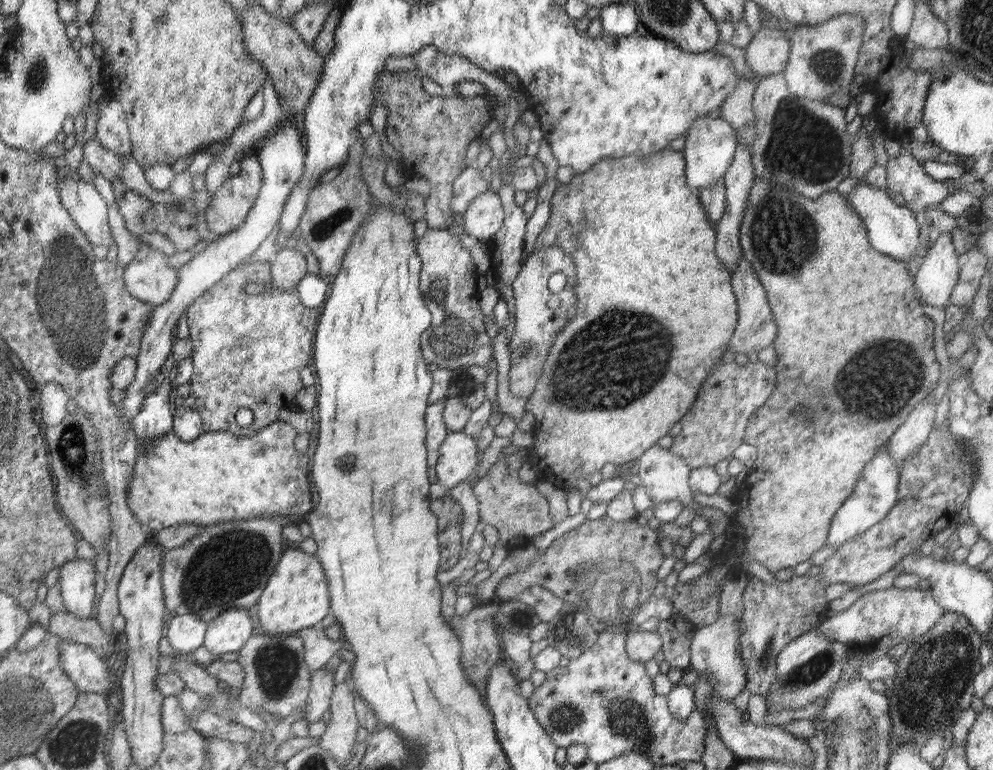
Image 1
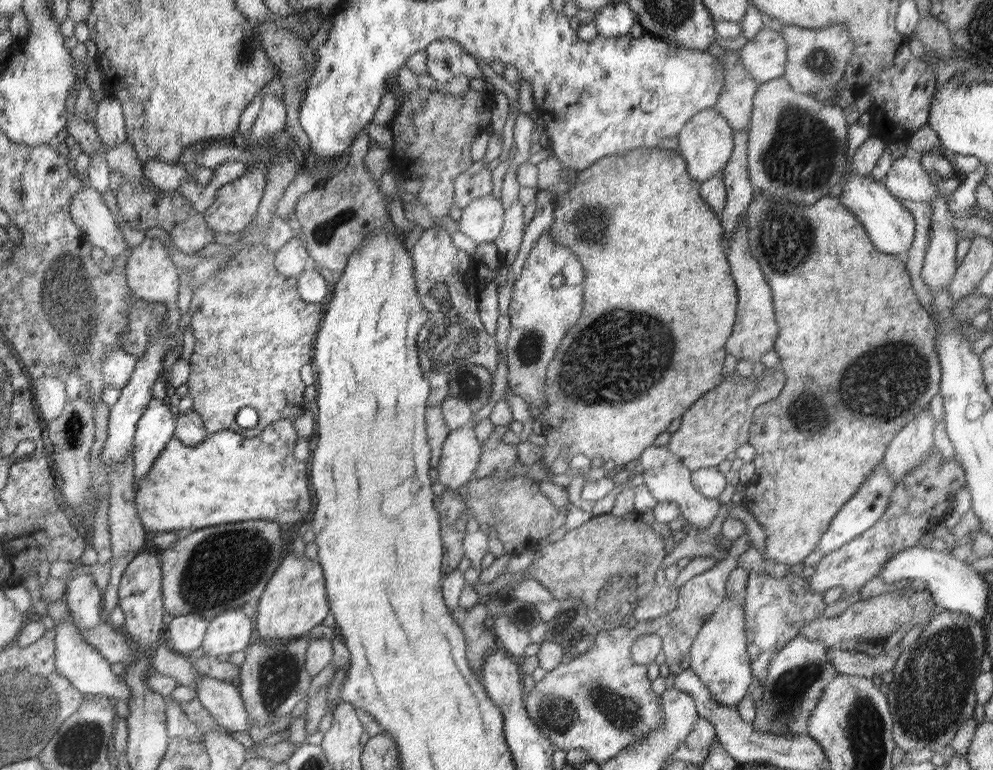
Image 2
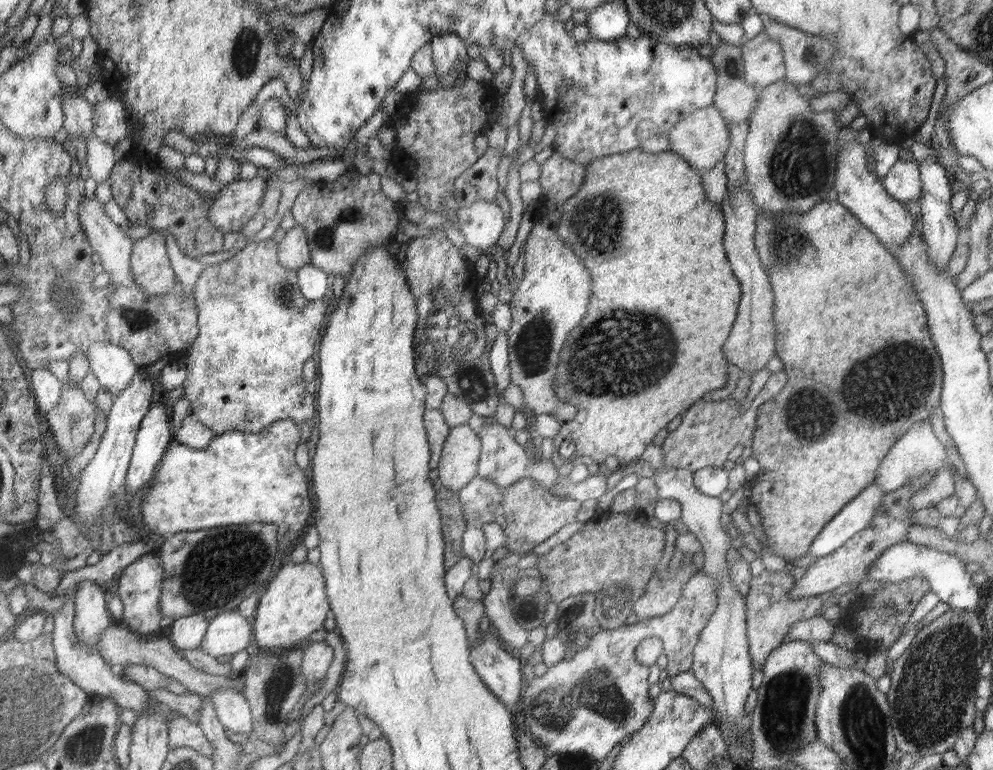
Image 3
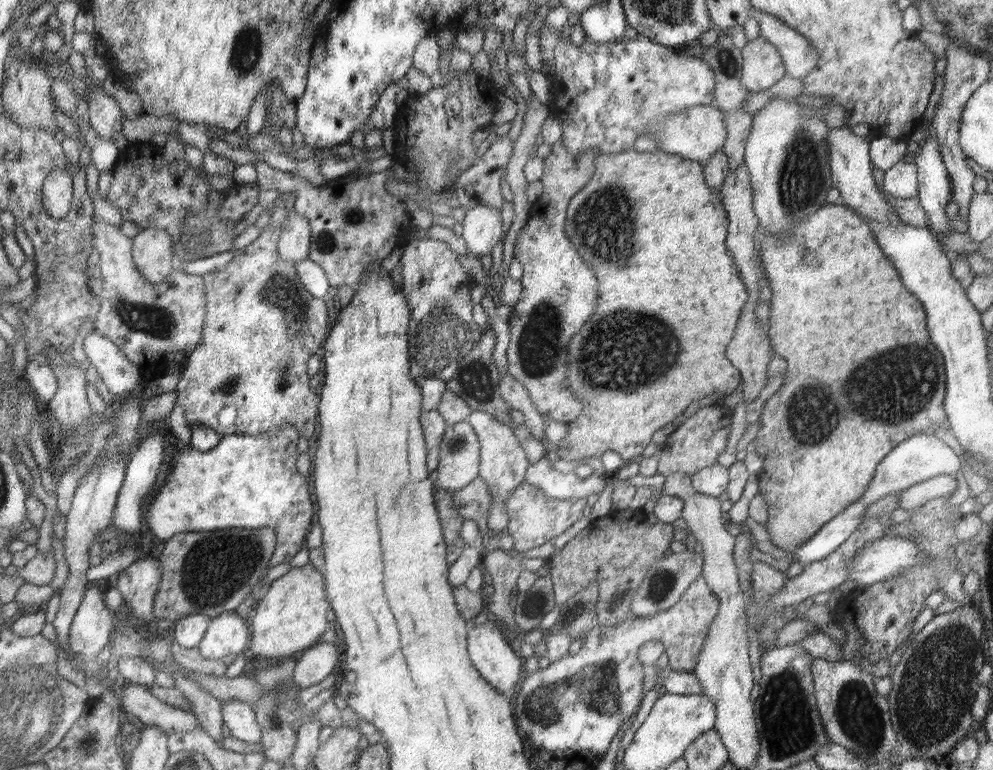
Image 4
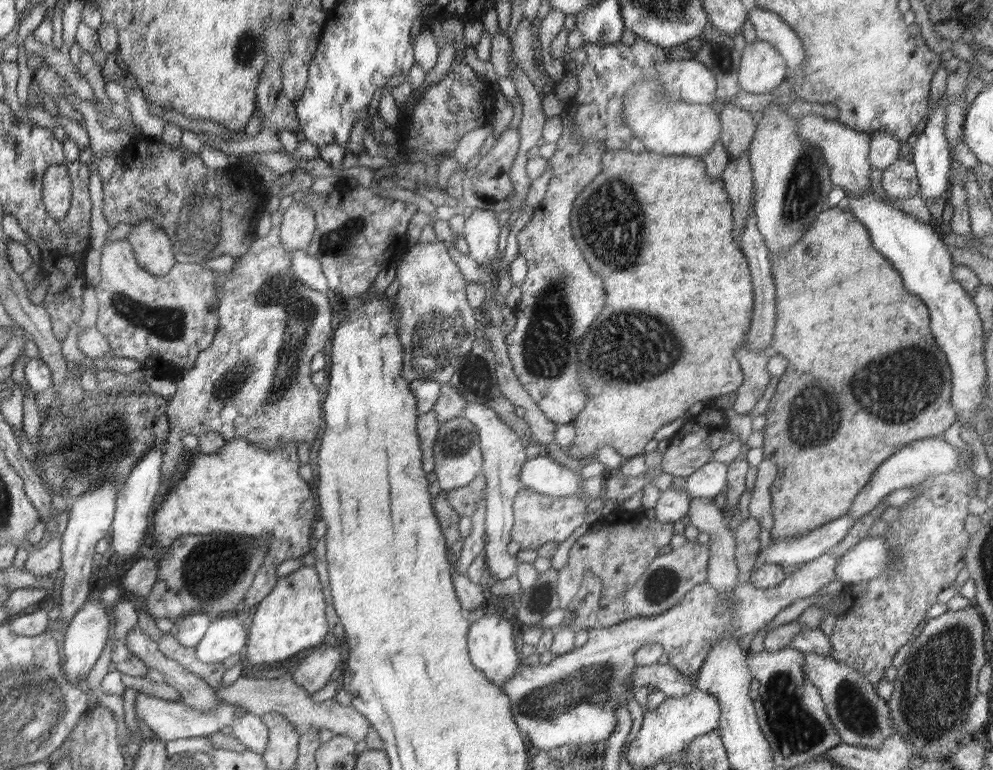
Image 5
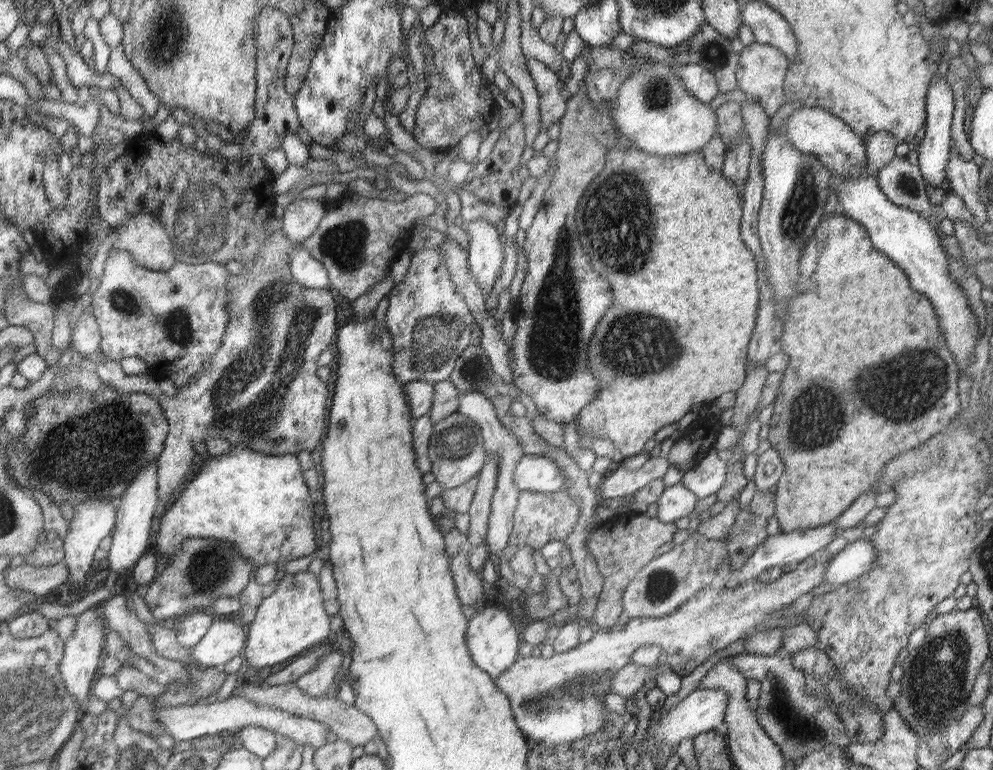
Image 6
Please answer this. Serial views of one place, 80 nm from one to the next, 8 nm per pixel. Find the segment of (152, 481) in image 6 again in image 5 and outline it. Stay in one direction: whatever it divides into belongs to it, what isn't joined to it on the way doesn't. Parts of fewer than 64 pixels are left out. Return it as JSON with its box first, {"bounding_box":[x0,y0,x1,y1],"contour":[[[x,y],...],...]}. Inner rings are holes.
{"bounding_box":[112,447,163,566],"contour":[[[152,447],[151,452],[146,454],[144,458],[131,472],[131,476],[124,481],[117,490],[117,507],[112,521],[112,550],[115,566],[116,564],[124,564],[126,560],[130,560],[132,556],[136,556],[138,548],[142,545],[142,540],[148,530],[148,522],[152,516],[152,504],[154,498],[160,490],[160,484],[163,480],[163,449],[160,447]]]}

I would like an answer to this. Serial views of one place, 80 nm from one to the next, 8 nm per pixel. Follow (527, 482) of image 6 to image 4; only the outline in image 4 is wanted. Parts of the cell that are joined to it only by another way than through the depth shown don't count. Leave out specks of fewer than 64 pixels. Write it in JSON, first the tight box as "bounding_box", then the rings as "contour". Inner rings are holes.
{"bounding_box":[524,456,608,500],"contour":[[[545,456],[528,467],[524,481],[543,490],[547,497],[568,500],[587,498],[596,493],[601,494],[605,490],[608,476],[599,471],[586,479],[580,479],[576,471],[568,472],[568,474],[558,473],[553,466],[549,466],[549,460]]]}

